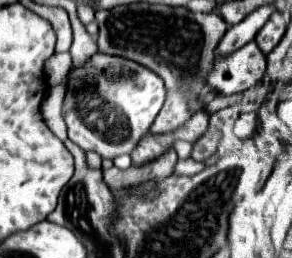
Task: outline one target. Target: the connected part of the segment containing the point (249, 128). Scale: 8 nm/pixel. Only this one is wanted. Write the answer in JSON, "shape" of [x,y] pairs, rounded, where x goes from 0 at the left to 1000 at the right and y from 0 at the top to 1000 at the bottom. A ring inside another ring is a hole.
{"shape":[[[829,438],[801,484],[801,516],[822,539],[856,539],[884,508],[884,446],[877,438]]]}

